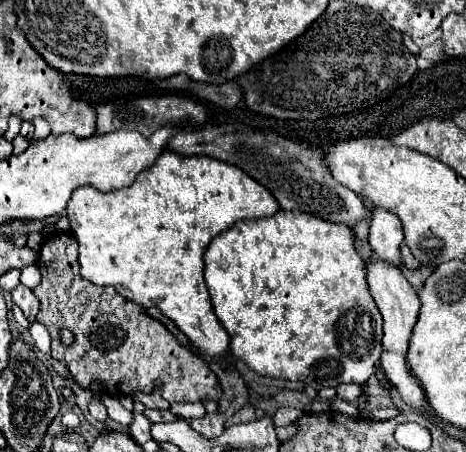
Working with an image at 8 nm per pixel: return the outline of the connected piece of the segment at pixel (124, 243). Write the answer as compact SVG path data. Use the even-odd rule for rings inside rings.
M171 151L161 153L149 169L137 175L133 185L109 193L97 193L97 189L89 187L75 189L67 203L71 233L79 243L81 277L93 285L111 285L123 297L145 309L161 309L161 313L189 337L191 347L209 357L221 357L229 351L229 335L223 333L225 329L217 321L209 301L207 285L203 281L203 249L213 237L227 231L237 221L271 217L275 211L279 211L275 197L235 165L225 165L213 157L201 155L181 157Z

